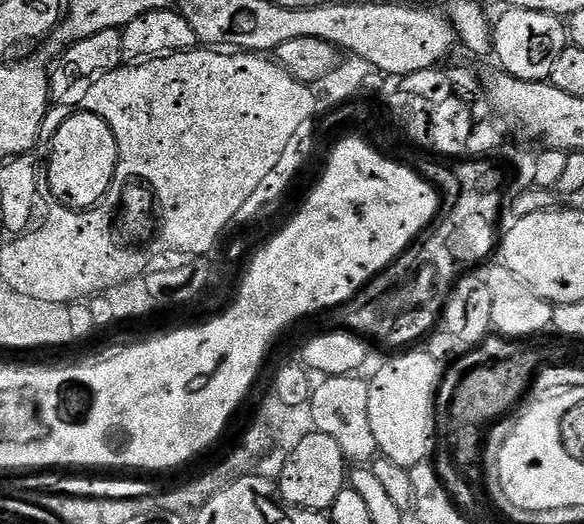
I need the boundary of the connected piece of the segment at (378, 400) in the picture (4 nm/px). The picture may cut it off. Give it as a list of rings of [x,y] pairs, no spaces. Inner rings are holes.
[[[414,350],[395,355],[398,356],[395,360],[388,361],[375,376],[369,377],[368,418],[372,418],[372,434],[376,434],[379,453],[396,462],[396,466],[412,469],[431,455],[436,429],[434,397],[444,372],[426,350],[410,351]]]

